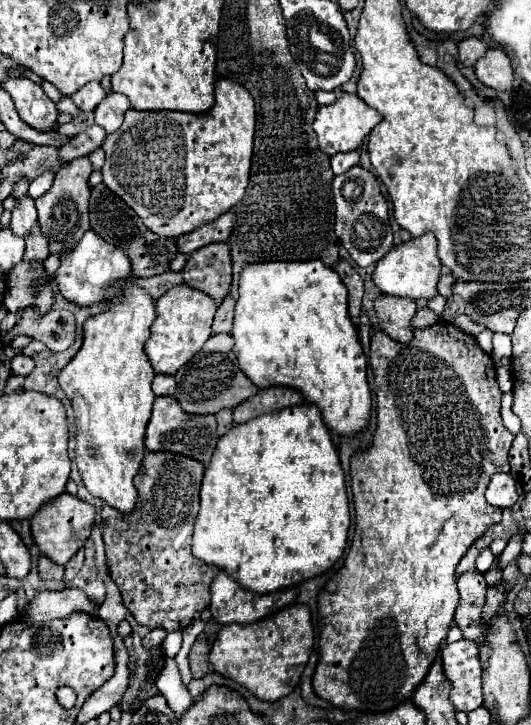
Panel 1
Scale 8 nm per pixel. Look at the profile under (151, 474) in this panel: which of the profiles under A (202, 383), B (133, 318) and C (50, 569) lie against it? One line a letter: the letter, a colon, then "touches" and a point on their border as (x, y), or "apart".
A: apart
B: touches (134, 487)
C: apart

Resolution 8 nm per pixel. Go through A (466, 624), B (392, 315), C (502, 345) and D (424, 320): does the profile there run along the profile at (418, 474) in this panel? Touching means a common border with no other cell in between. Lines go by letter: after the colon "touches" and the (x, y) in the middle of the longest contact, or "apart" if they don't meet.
A: touches (457, 601)
B: touches (397, 339)
C: touches (492, 360)
D: touches (427, 326)

